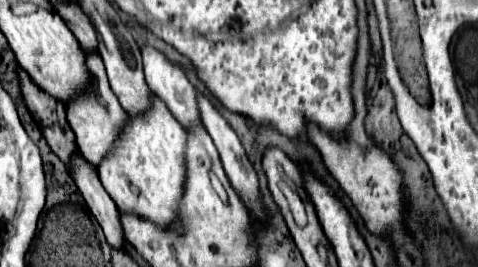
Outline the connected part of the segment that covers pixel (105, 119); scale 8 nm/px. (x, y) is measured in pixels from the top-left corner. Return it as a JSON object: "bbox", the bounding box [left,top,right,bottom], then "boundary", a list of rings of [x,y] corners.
{"bbox":[66,54,126,166],"boundary":[[[86,54],[88,60],[88,68],[92,72],[92,88],[88,94],[78,94],[78,98],[70,104],[66,104],[66,114],[70,120],[70,126],[76,134],[78,140],[78,148],[80,154],[92,164],[92,166],[100,166],[102,160],[112,152],[118,136],[122,134],[122,128],[126,126],[126,112],[122,110],[122,106],[118,104],[114,92],[110,90],[108,78],[106,78],[106,70],[104,64],[100,60],[98,54]]]}

